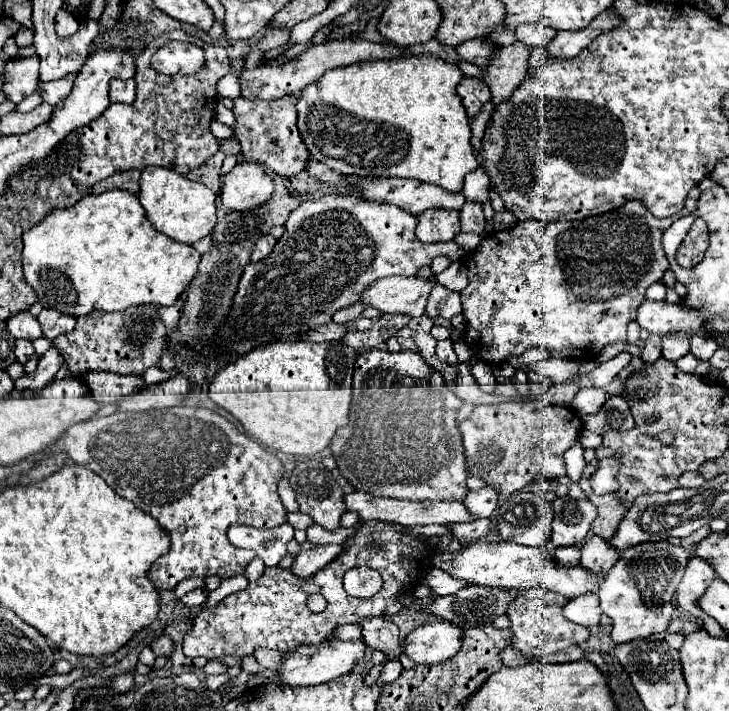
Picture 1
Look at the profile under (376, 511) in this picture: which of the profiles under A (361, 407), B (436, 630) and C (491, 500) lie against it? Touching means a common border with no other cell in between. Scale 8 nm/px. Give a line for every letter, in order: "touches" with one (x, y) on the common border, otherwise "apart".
A: touches (407, 499)
B: apart
C: touches (469, 510)

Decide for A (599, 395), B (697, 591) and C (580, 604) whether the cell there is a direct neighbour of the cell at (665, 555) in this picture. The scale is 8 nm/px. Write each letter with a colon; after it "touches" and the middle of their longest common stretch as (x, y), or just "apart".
A: apart
B: touches (683, 574)
C: touches (598, 603)

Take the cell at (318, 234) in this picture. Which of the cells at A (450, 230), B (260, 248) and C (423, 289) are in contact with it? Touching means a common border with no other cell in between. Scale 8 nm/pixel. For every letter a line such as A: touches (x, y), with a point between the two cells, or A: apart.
A: touches (426, 242)
B: touches (267, 255)
C: touches (383, 277)

